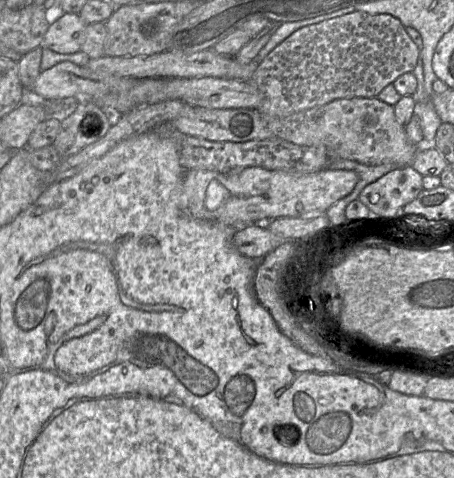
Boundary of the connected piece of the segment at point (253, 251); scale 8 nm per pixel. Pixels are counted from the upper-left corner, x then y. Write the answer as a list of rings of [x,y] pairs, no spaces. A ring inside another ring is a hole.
[[[255,225],[237,229],[233,237],[237,250],[254,260],[261,260],[285,241],[290,240],[277,236],[266,227]]]

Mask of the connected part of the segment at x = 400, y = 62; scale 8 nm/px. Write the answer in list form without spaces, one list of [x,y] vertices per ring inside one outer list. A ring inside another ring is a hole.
[[[355,11],[308,25],[276,46],[252,75],[250,82],[262,94],[257,110],[287,117],[337,99],[376,97],[400,75],[413,71],[420,50],[403,24],[389,14]]]

